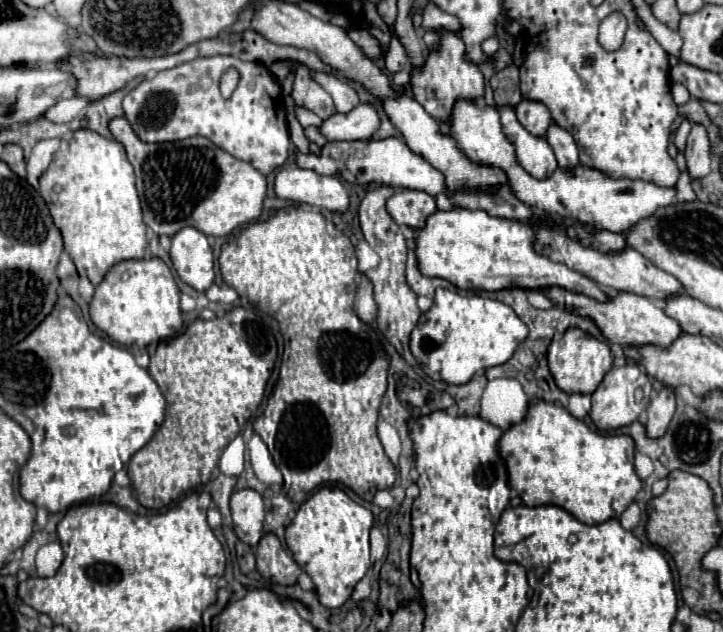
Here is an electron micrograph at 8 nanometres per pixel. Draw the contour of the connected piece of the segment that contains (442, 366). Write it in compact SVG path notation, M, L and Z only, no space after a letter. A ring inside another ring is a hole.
M438 288L432 308L420 314L418 324L410 334L410 350L432 380L464 384L478 370L510 360L526 336L526 324L510 306L498 300L482 296L460 296L458 292Z

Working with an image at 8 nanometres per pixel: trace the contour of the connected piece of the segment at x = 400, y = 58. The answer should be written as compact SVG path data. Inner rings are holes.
M394 34L394 36L392 36L392 42L390 42L390 50L386 52L386 70L394 74L394 72L406 70L406 68L408 68L406 50L404 50L404 46L398 42L398 36Z

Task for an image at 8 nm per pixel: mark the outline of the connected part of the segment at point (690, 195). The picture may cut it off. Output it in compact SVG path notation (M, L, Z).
M682 172L682 174L680 174L676 188L678 188L678 196L676 196L676 198L678 198L680 202L694 202L694 200L696 200L696 194L694 194L694 190L692 190L692 186L690 186L688 172Z

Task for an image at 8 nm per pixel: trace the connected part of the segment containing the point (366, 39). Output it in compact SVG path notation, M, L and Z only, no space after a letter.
M352 30L350 38L364 50L364 54L368 58L378 58L380 56L380 52L378 52L378 40L370 32L366 32L366 30Z

